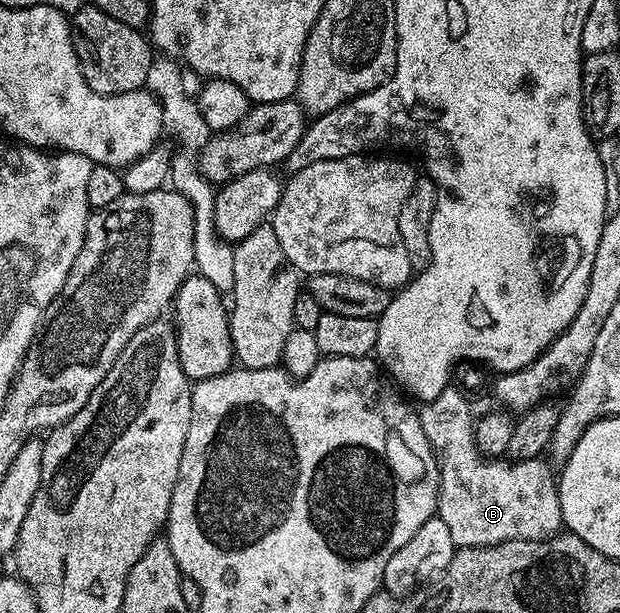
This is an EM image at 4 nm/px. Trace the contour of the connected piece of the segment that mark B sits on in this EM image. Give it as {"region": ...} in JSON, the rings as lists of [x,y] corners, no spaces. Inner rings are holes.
{"region":[[[449,386],[438,394],[438,398],[427,401],[418,412],[422,430],[426,430],[426,438],[440,461],[440,493],[436,511],[440,520],[446,522],[450,538],[454,538],[457,548],[485,548],[511,540],[544,540],[547,536],[555,536],[561,531],[564,519],[558,480],[554,468],[553,472],[551,468],[553,465],[544,458],[509,462],[504,458],[482,456],[476,445],[471,407],[468,397],[459,388]]]}

